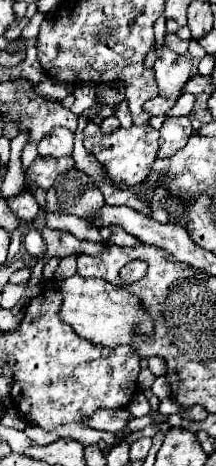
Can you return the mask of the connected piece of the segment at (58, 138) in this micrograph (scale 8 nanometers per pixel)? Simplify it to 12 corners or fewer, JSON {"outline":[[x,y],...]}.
{"outline":[[55,127],[37,151],[41,157],[63,157],[73,151],[73,133]]}

